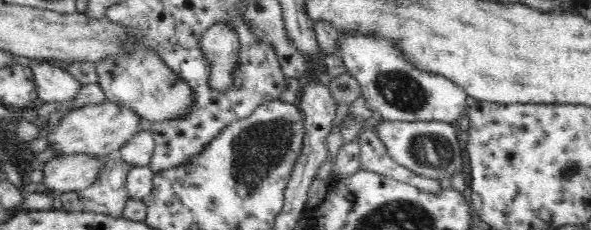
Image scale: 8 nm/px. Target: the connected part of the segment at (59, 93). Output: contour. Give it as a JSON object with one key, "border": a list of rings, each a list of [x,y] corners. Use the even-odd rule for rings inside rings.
{"border":[[[32,58],[29,62],[38,98],[43,102],[68,101],[81,86],[78,80],[63,68],[50,64],[48,59]]]}

